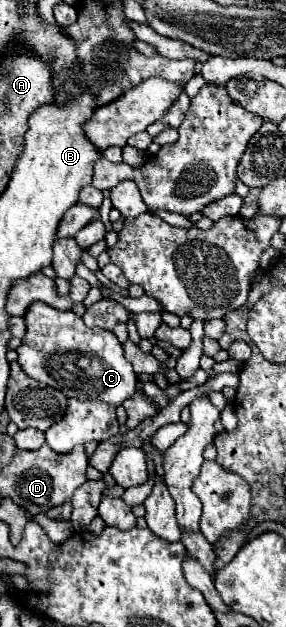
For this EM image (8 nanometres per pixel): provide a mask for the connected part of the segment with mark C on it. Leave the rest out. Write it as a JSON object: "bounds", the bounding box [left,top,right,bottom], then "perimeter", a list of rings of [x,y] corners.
{"bounds":[16,302,138,406],"perimeter":[[[40,302],[28,306],[24,319],[26,334],[16,352],[17,362],[28,376],[78,400],[102,400],[120,406],[126,398],[134,396],[138,380],[114,334],[88,328],[70,310],[56,310]]]}

